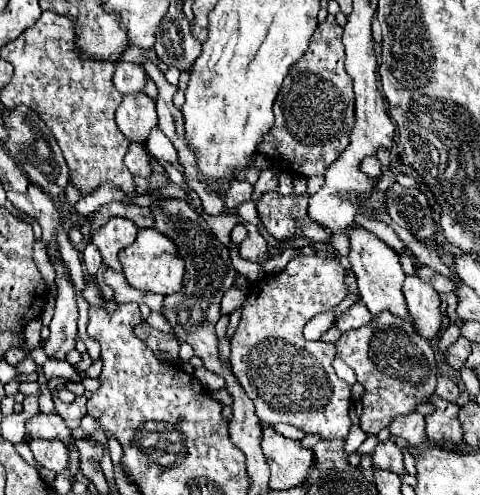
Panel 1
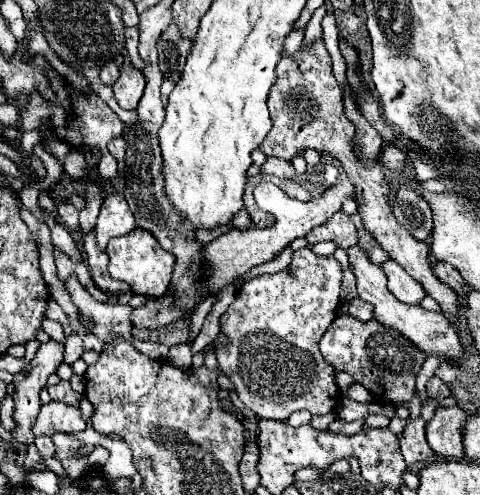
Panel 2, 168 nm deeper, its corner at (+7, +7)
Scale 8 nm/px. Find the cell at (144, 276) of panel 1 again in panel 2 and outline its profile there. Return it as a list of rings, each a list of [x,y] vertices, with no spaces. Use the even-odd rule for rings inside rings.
[[[134,228],[126,236],[112,238],[108,242],[106,254],[110,256],[108,272],[116,280],[124,280],[126,284],[130,284],[134,294],[146,294],[146,296],[152,296],[152,298],[160,298],[160,296],[166,294],[166,290],[170,286],[170,278],[172,278],[174,256],[170,252],[166,252],[148,230]]]

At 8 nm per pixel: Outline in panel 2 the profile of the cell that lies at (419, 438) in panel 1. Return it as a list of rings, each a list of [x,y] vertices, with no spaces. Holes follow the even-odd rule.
[[[414,418],[414,420],[408,420],[404,432],[402,432],[402,438],[400,438],[400,450],[402,450],[402,456],[408,464],[408,468],[414,472],[418,470],[418,462],[430,462],[430,460],[436,460],[436,456],[432,456],[432,448],[428,446],[426,442],[426,436],[424,436],[424,426],[426,426],[426,420],[424,418]]]

